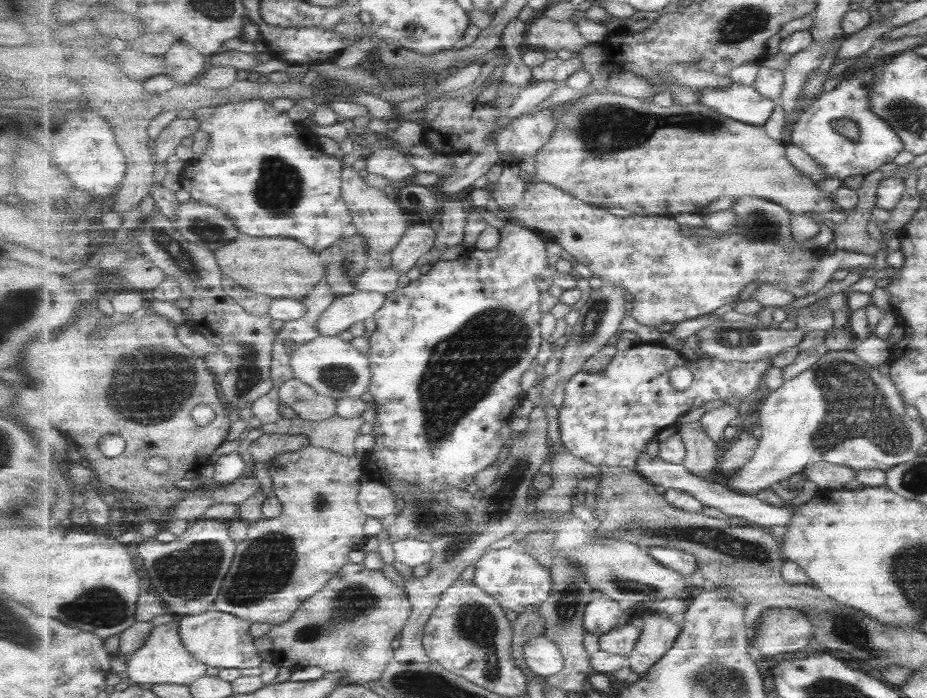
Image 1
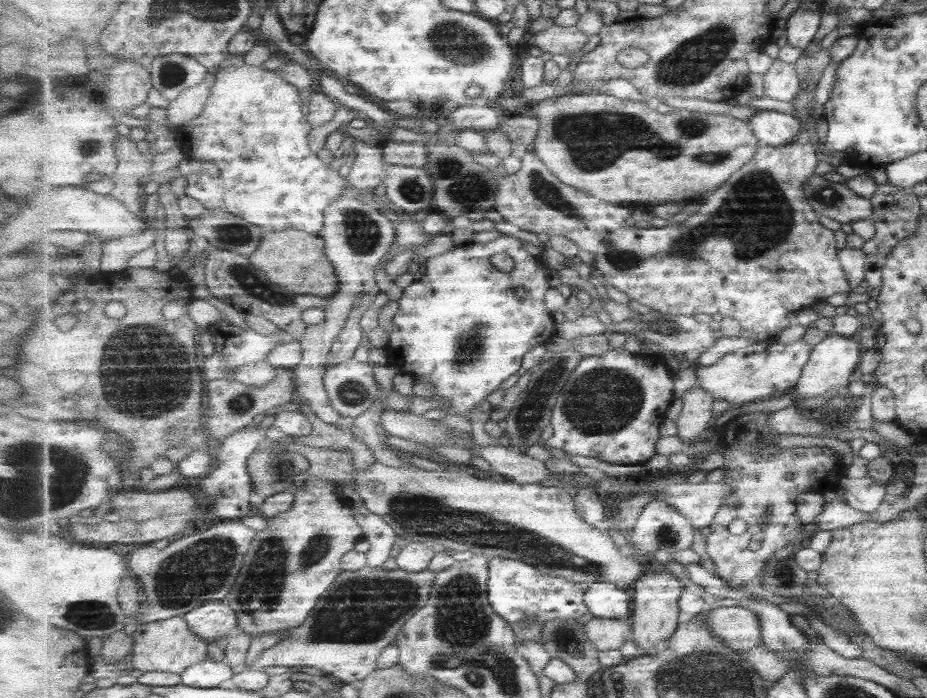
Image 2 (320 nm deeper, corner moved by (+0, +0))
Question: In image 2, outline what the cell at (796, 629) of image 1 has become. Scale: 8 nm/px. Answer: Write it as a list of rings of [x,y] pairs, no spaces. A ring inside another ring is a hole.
[[[717,607],[706,614],[706,626],[735,651],[746,651],[762,644],[761,616],[751,608]]]

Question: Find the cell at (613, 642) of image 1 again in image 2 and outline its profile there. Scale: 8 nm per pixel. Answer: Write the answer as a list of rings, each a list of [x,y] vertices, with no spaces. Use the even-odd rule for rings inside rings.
[[[593,616],[584,624],[584,627],[586,628],[587,638],[600,652],[620,650],[633,634],[631,632],[631,622],[628,619]]]

